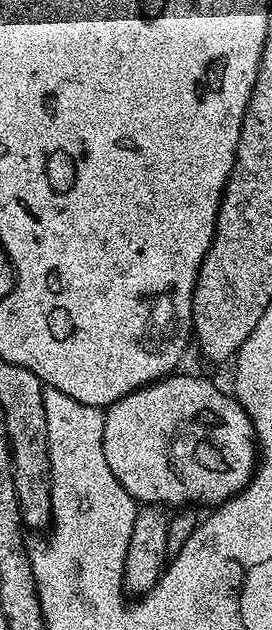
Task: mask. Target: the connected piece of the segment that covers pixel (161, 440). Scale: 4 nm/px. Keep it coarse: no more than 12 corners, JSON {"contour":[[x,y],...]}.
{"contour":[[169,375],[104,409],[112,480],[138,503],[210,507],[190,459],[222,427]]}

